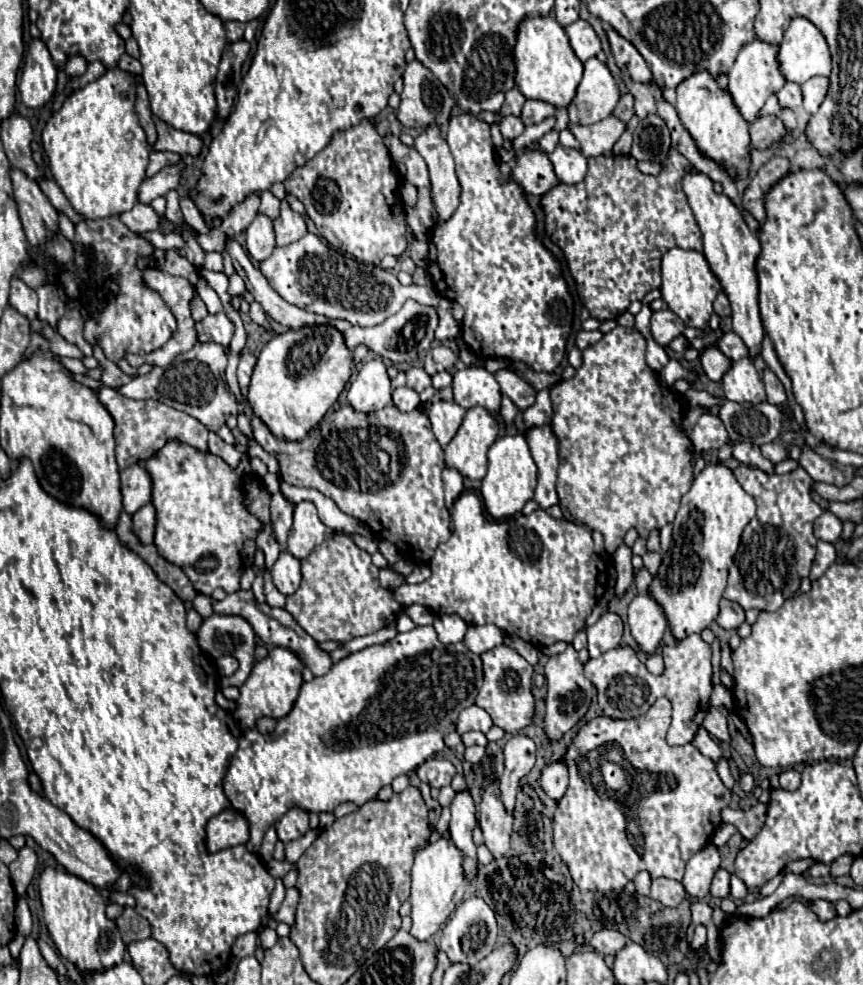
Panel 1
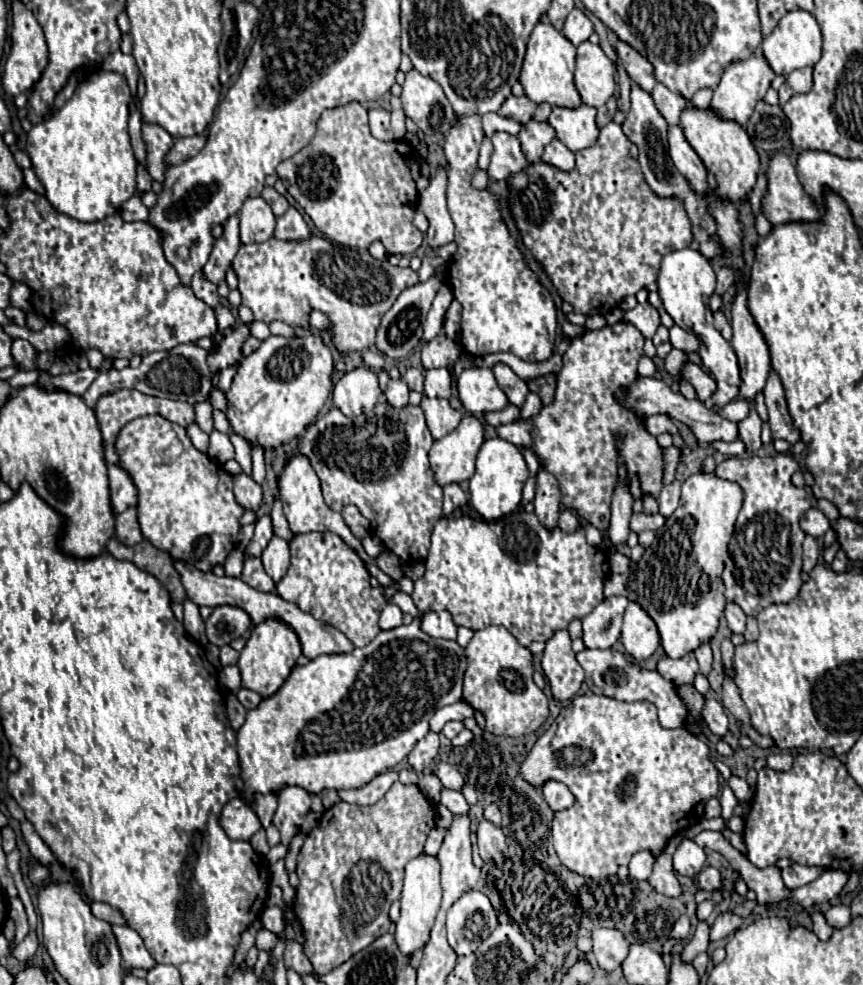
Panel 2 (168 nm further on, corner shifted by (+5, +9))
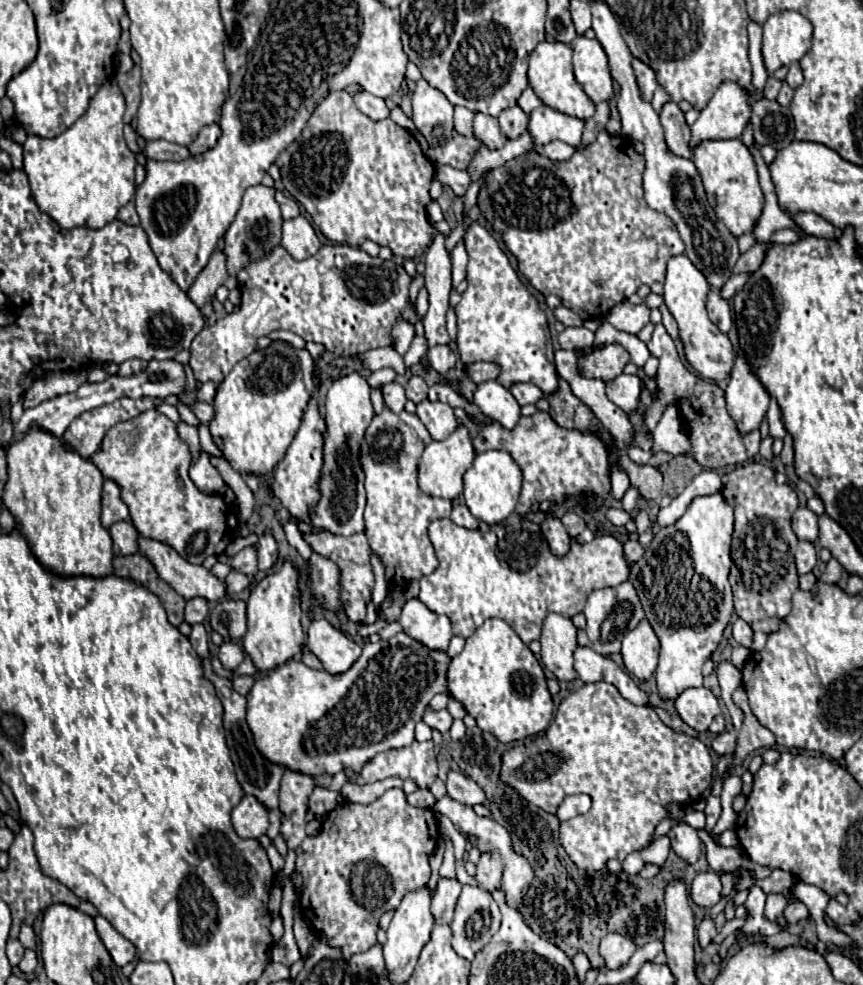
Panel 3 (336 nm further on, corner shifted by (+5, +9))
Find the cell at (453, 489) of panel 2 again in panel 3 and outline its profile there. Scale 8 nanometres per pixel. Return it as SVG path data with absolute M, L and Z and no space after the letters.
M454 504L450 518L452 518L456 524L460 524L460 526L478 528L478 520L470 514L470 510L468 510L468 506L466 506L466 504Z

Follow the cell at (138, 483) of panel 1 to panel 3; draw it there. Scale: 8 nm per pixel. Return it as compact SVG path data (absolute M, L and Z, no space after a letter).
M114 480L104 482L102 490L102 526L110 528L114 522L128 518L128 506L122 500L120 486Z

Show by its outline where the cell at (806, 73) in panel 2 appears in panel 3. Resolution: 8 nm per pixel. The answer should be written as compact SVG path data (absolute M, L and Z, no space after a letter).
M794 62L794 64L790 66L790 72L788 72L788 76L786 76L786 84L788 84L790 88L798 88L802 82L804 82L802 68L800 68L800 64L798 64L798 62Z

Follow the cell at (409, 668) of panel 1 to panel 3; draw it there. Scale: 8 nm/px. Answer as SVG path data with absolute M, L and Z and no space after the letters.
M400 632L390 640L380 640L378 644L368 642L362 648L362 656L344 674L330 674L326 670L308 668L296 660L288 660L268 676L256 680L254 688L246 696L246 720L258 752L272 764L308 774L312 778L322 774L334 776L342 770L360 772L376 754L392 748L404 748L414 742L414 728L422 722L424 710L432 696L448 694L448 666L450 656L444 650L432 650L410 638L406 632Z

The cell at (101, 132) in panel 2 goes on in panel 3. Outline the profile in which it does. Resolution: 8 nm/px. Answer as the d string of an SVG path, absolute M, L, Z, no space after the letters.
M106 80L100 90L92 96L88 110L60 136L56 138L42 138L42 136L28 136L24 142L24 172L28 174L32 194L38 206L60 226L66 230L88 226L100 228L112 222L118 210L130 202L136 194L134 184L134 168L136 158L132 150L124 142L122 134L122 116L124 116L124 94L118 88L116 80Z

